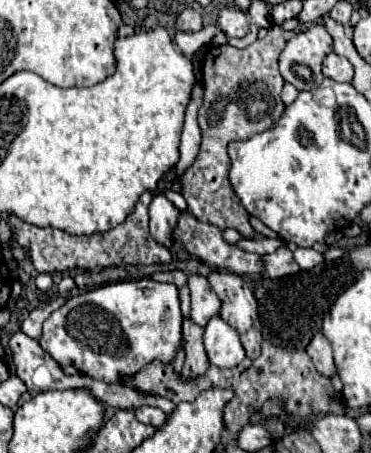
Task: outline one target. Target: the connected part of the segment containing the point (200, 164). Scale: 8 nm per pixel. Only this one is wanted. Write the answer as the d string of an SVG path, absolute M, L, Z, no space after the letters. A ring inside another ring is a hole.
M272 26L264 38L258 38L248 48L218 46L208 52L204 60L204 102L198 112L198 124L202 128L202 146L194 164L182 178L182 196L188 202L188 214L200 222L214 224L218 228L234 228L244 238L254 238L256 232L250 226L250 214L236 196L228 180L228 144L234 140L248 140L260 132L266 132L284 114L284 102L280 98L284 80L278 72L278 56L288 42L288 34L282 26Z

